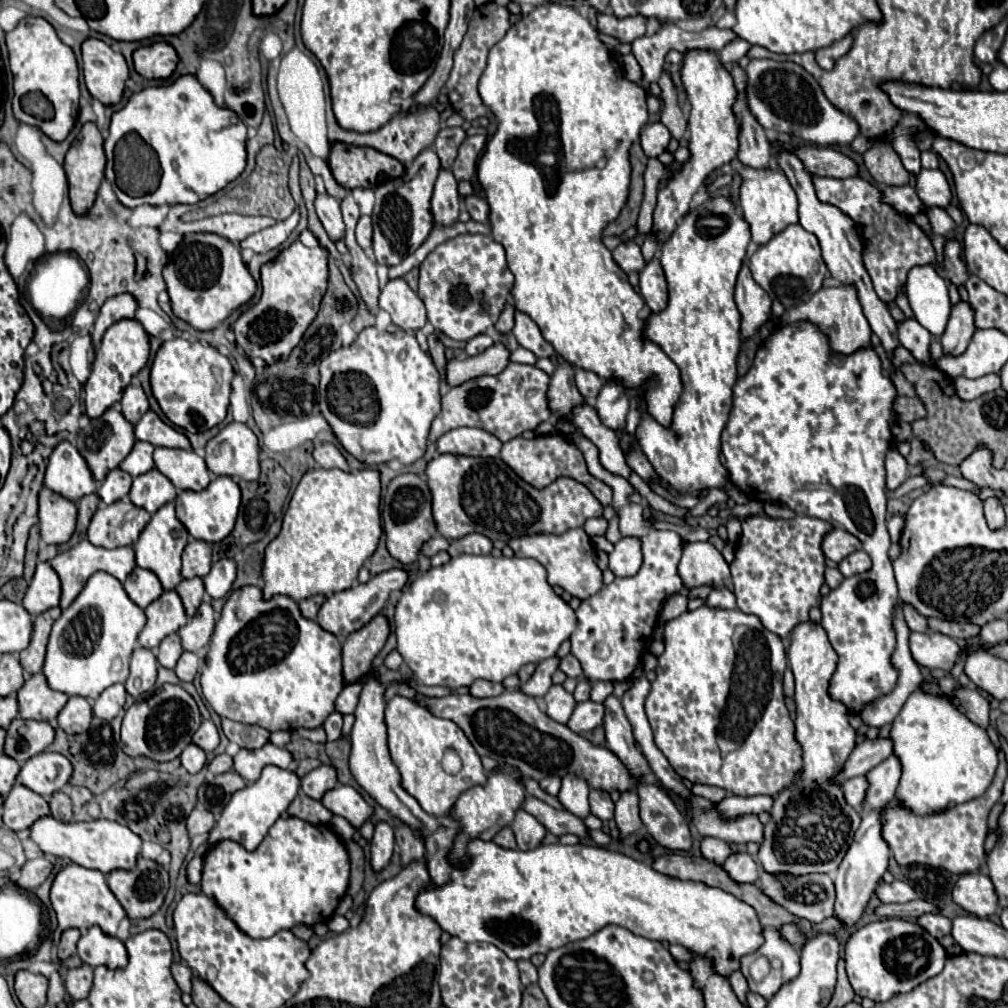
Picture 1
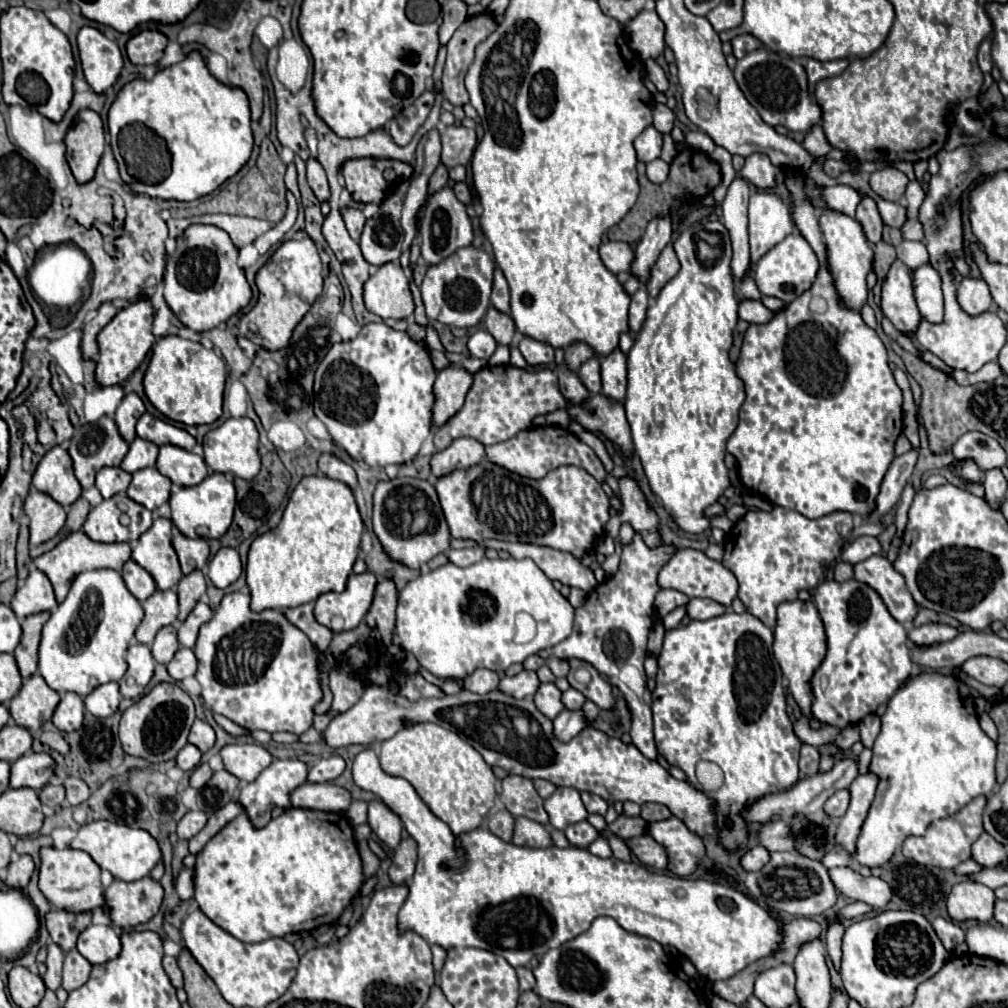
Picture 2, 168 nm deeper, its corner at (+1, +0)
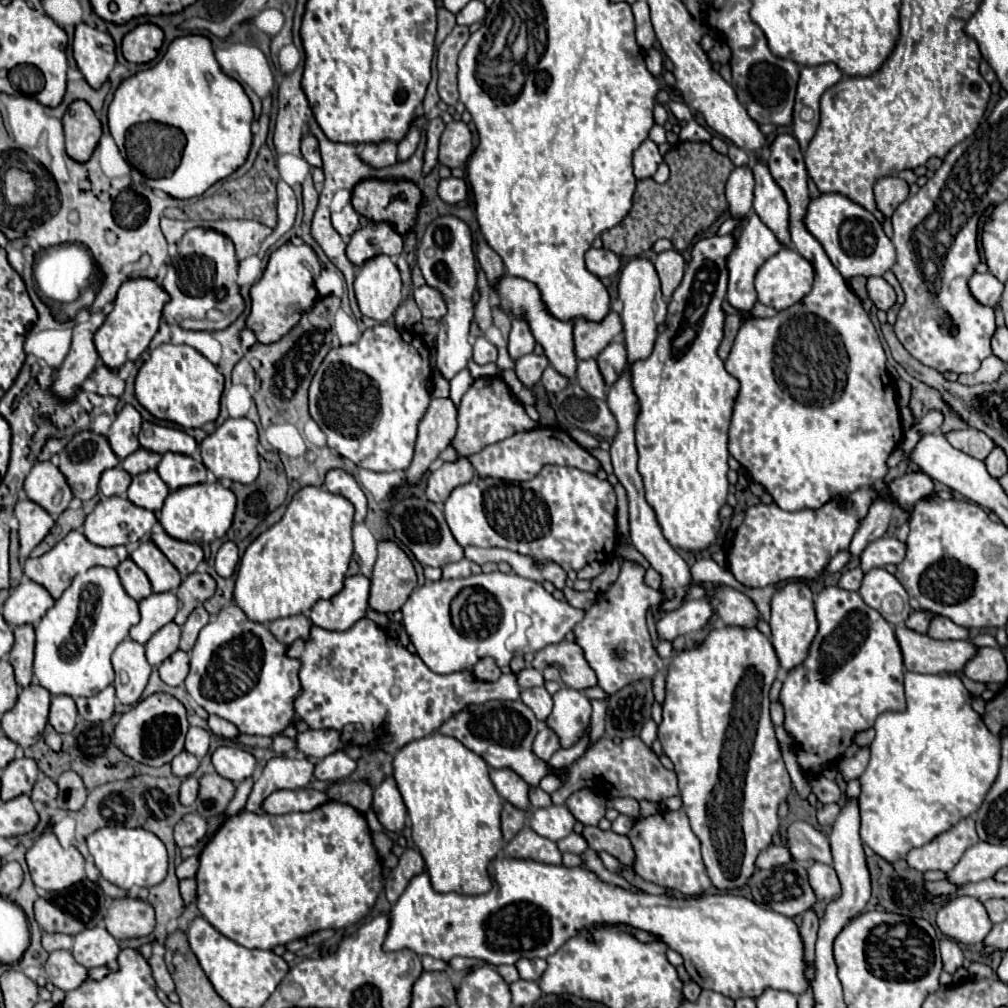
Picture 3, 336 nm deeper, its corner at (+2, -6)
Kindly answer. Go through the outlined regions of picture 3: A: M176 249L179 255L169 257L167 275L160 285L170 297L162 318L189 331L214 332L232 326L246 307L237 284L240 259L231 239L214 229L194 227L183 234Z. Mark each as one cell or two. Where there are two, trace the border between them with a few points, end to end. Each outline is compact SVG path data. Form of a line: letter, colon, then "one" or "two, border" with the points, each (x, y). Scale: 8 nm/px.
A: one

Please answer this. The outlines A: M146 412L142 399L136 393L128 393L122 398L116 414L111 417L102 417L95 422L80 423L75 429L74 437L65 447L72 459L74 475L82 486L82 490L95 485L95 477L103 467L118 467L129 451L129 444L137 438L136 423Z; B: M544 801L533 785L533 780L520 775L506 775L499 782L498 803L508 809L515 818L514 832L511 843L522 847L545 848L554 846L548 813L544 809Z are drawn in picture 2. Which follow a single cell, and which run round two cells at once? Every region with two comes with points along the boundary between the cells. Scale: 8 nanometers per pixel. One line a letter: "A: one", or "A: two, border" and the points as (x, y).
A: two, border (113, 418), (119, 434), (129, 443)
B: two, border (515, 818), (517, 816), (526, 816), (548, 827)

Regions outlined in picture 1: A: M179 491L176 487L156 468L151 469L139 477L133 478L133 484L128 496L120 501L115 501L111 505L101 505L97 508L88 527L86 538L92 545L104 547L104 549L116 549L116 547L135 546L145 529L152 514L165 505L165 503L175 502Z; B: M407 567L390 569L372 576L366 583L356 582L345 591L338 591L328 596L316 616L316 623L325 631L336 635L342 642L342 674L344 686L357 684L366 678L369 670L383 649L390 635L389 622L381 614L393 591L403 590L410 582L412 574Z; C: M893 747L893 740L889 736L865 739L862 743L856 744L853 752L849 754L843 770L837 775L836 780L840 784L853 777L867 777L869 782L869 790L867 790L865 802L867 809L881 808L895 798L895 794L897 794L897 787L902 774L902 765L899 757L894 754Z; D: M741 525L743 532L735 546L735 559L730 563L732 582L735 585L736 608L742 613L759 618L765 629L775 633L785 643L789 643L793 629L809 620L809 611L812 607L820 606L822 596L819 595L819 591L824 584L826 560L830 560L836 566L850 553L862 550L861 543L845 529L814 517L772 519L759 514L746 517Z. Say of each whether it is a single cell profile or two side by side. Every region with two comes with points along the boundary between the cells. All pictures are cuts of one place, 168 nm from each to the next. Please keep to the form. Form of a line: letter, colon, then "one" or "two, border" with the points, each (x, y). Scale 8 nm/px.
A: two, border (127, 496), (136, 506), (141, 506), (151, 514)
B: two, border (380, 614), (377, 614), (369, 622), (352, 632), (343, 642)
C: two, border (894, 754), (882, 760), (866, 775)
D: two, border (833, 525), (822, 537), (820, 543), (822, 554), (826, 559)

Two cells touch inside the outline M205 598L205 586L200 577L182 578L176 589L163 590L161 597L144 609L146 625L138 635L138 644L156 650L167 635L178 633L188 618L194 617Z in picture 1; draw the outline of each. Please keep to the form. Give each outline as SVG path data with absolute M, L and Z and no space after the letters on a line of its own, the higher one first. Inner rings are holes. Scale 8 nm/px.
M182 578L182 581L179 582L179 585L177 585L177 588L174 590L179 594L179 598L181 598L187 617L194 617L202 601L206 598L205 586L202 578Z
M163 590L161 597L150 603L144 612L146 625L138 635L138 644L150 650L156 650L167 635L178 633L188 620L175 590Z

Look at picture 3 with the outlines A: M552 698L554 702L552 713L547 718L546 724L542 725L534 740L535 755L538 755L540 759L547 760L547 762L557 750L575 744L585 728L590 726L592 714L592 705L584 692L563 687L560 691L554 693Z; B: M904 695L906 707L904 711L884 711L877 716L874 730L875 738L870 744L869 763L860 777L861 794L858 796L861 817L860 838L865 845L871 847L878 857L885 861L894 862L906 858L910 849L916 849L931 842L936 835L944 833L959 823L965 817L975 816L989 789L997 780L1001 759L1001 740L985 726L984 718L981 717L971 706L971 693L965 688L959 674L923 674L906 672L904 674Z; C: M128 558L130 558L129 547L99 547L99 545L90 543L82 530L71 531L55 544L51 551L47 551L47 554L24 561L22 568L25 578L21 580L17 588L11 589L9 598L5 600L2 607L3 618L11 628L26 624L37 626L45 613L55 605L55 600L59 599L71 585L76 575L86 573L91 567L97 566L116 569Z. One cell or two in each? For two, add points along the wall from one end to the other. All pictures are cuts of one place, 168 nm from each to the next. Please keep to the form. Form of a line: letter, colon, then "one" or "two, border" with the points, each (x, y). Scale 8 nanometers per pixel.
A: two, border (546, 723), (558, 737), (561, 748)
B: one
C: two, border (25, 577), (38, 582), (54, 600)

